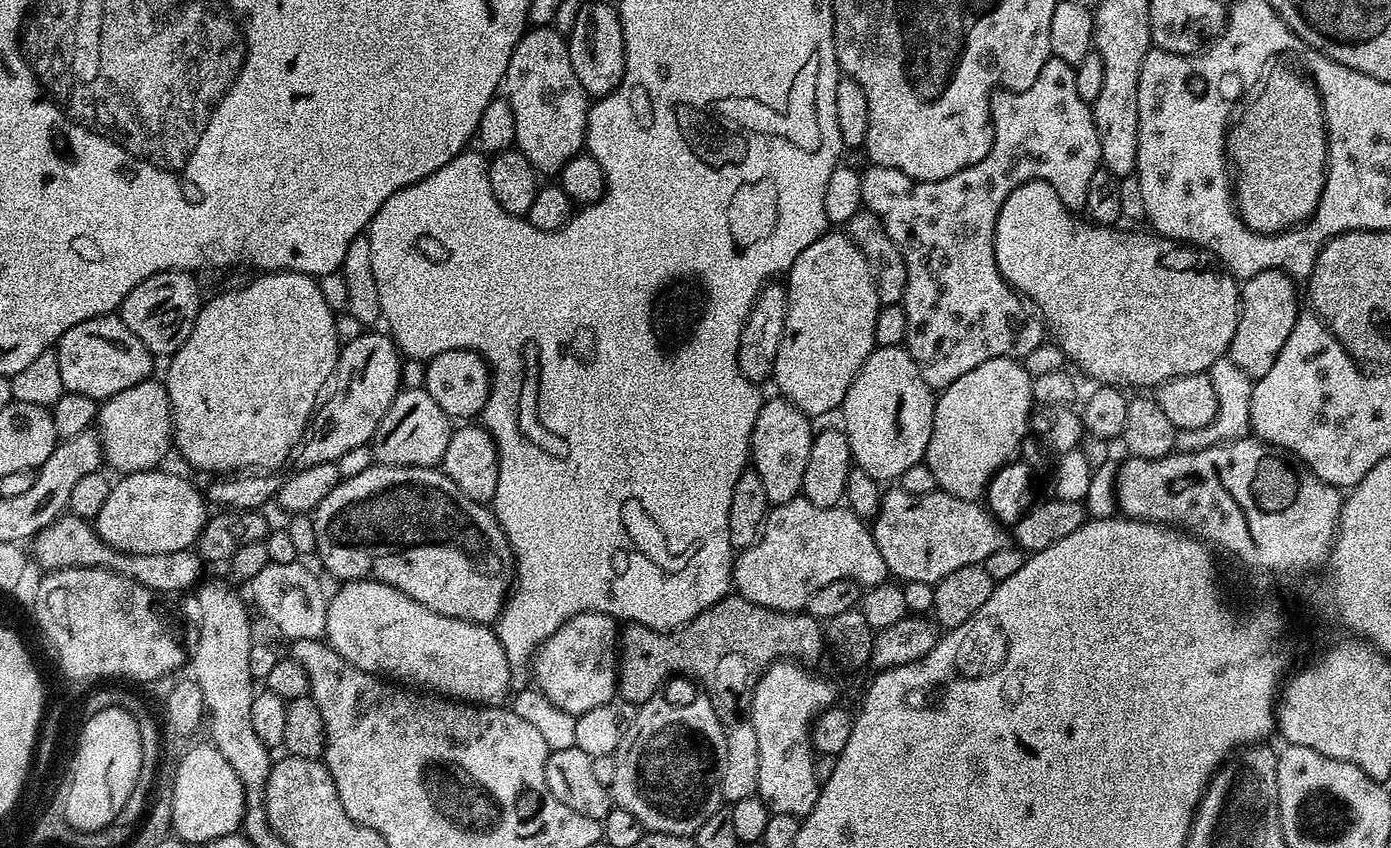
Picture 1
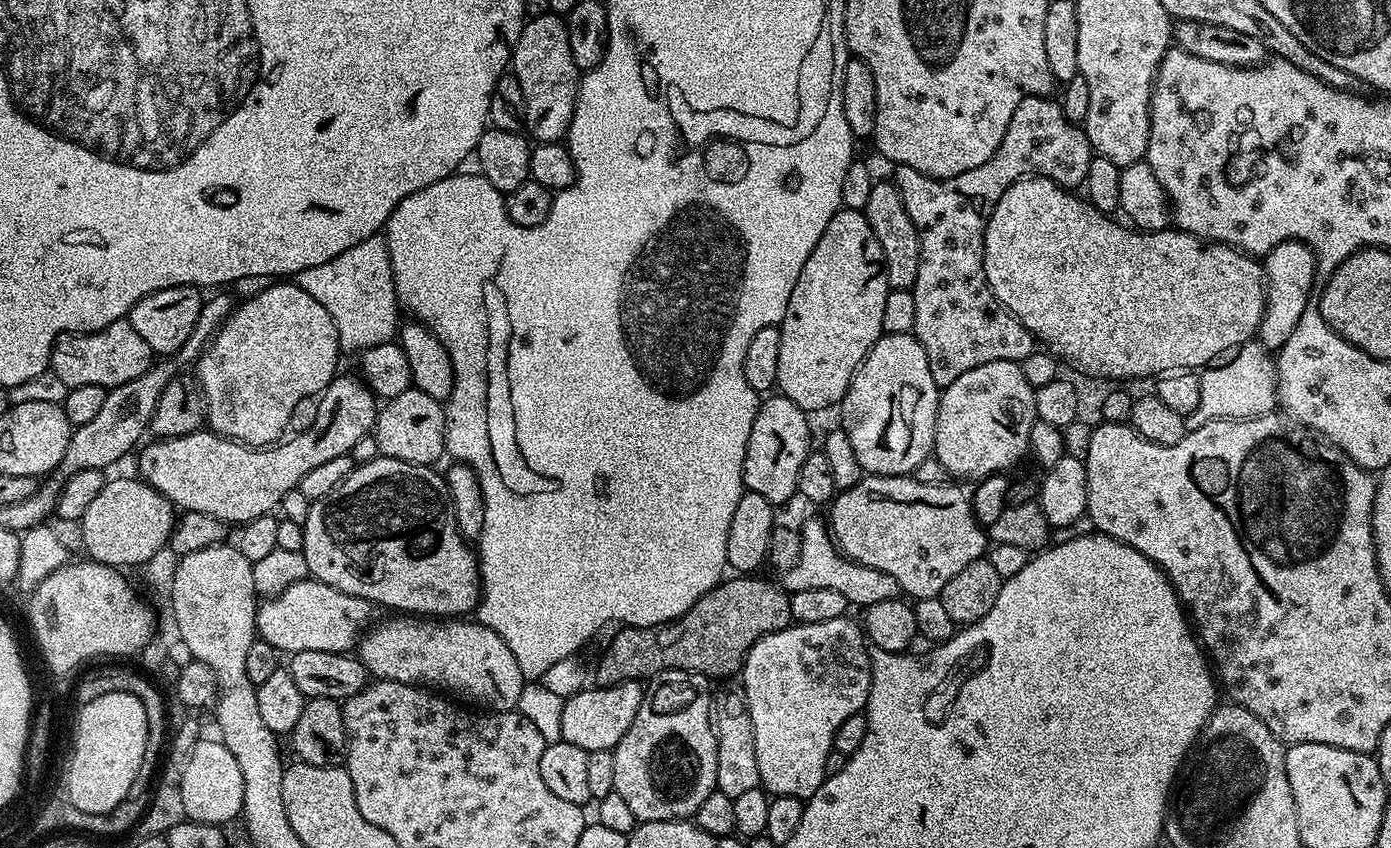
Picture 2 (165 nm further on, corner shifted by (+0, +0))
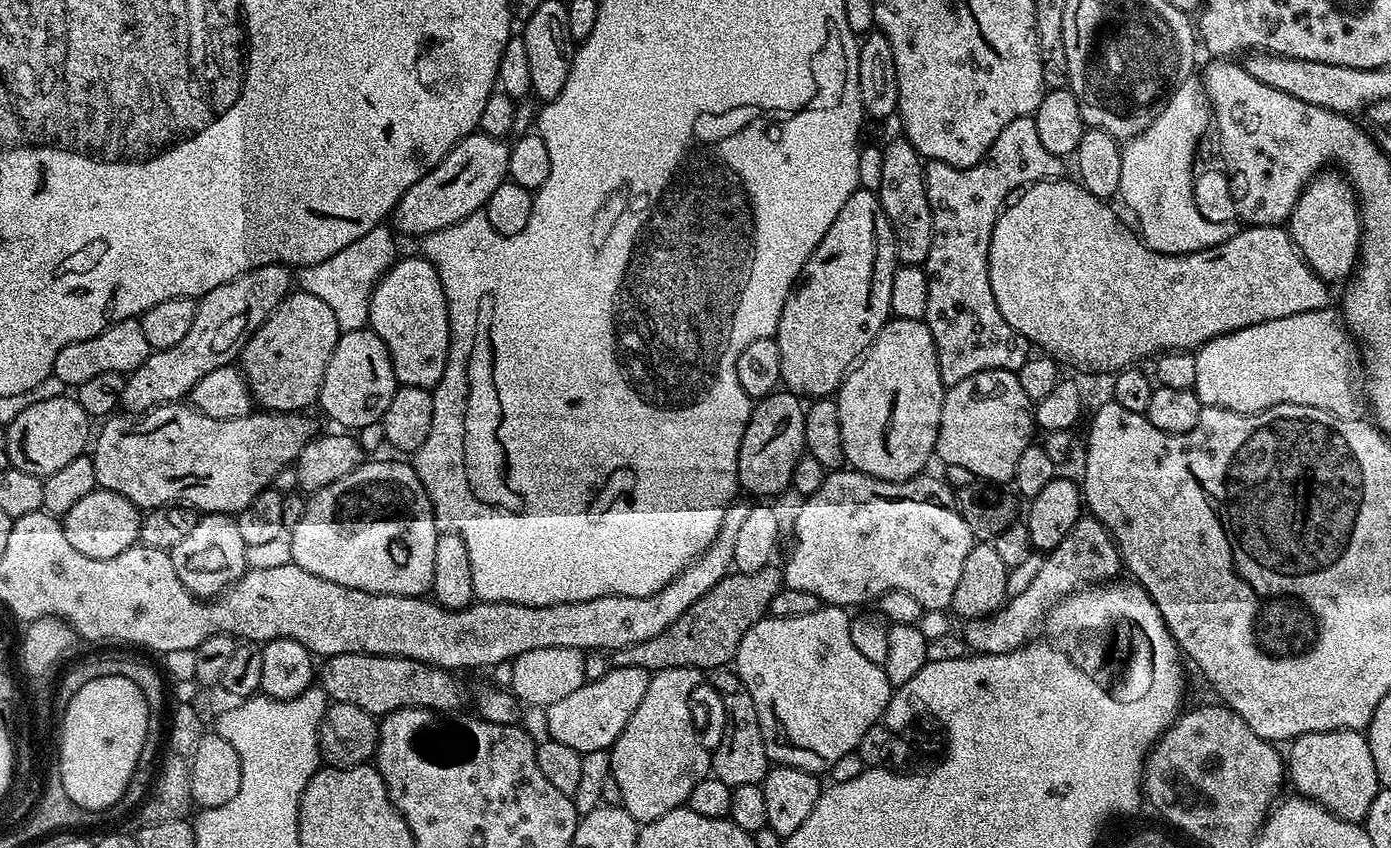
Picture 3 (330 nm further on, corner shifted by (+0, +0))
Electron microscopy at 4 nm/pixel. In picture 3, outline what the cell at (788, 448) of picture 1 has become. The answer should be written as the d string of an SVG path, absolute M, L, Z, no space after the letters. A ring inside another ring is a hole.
M787 390L771 392L770 395L755 401L752 417L746 426L746 434L742 434L742 446L738 450L738 474L736 475L739 487L743 491L745 488L750 495L756 496L752 498L772 498L768 496L776 496L779 492L789 491L794 466L806 452L804 447L805 411L801 397Z

